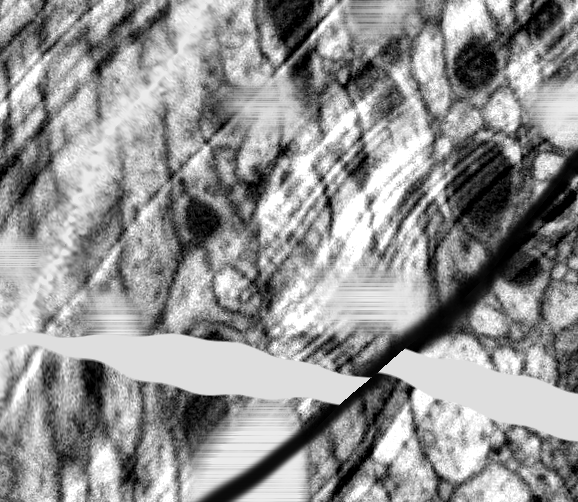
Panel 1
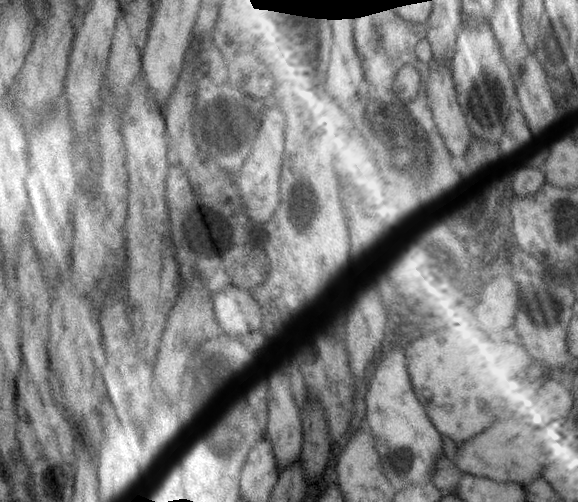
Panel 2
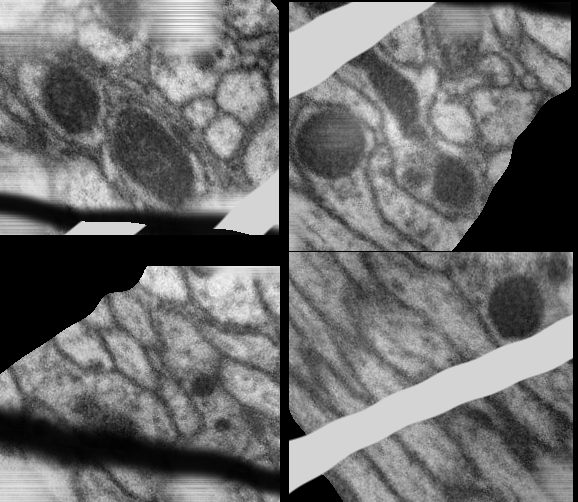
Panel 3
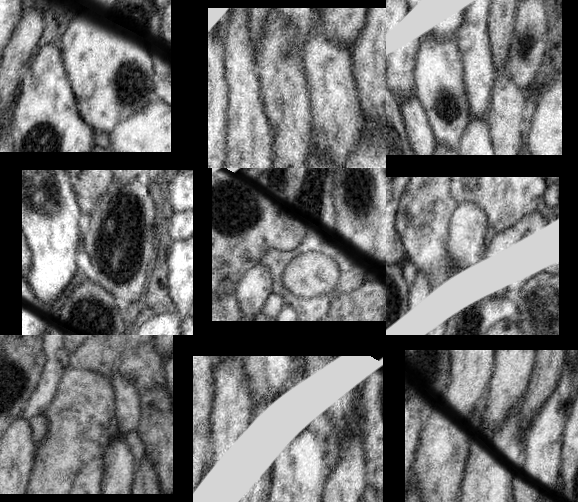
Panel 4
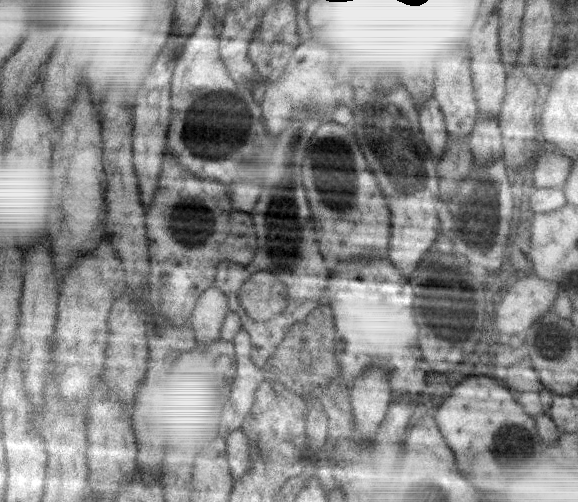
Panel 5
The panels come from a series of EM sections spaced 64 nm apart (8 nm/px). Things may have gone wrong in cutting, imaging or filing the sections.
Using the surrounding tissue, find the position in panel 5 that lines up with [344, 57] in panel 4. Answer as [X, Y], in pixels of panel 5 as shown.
[124, 390]

